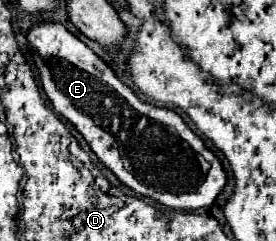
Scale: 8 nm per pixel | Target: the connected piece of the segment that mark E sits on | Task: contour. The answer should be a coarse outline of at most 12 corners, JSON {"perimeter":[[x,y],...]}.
{"perimeter":[[60,22],[26,40],[54,110],[136,194],[212,206],[220,160]]}

